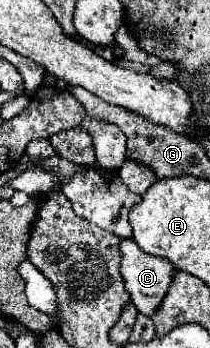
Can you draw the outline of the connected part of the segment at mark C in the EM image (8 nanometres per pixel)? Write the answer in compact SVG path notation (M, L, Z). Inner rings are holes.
M123 240L121 242L121 276L125 280L125 288L131 296L131 302L137 306L137 310L145 316L153 316L161 304L161 300L165 298L173 274L175 274L175 266L159 256L151 256L141 252L141 248L133 242L133 240Z

